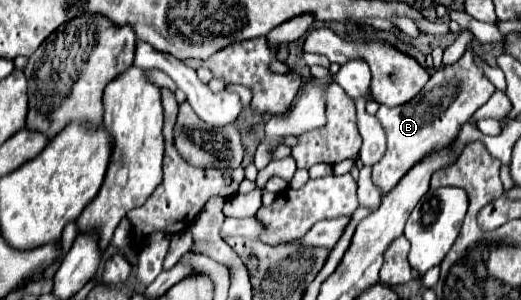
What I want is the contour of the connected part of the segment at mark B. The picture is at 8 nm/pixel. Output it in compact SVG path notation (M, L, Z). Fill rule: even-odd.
M467 50L455 64L441 66L437 72L433 72L425 88L407 104L395 108L381 106L375 116L381 120L383 130L387 134L387 152L377 164L371 166L373 170L371 178L375 180L375 186L393 188L415 162L451 142L459 126L467 122L475 114L475 110L489 100L493 92L495 86L487 80L483 70L475 66L473 54L471 50ZM439 104L441 104L441 116L439 116Z

